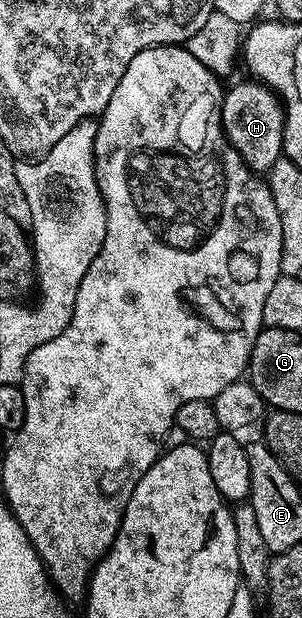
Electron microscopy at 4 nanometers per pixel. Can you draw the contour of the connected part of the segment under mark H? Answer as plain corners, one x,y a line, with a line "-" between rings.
262,81
235,83
228,86
223,93
221,121
223,134
237,149
249,170
266,173
283,155
283,120
285,112
278,95

